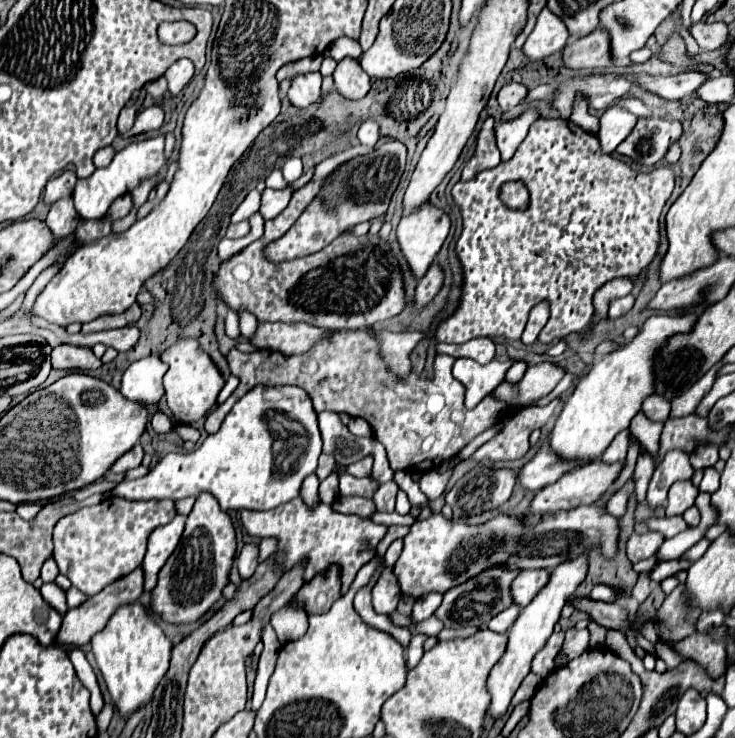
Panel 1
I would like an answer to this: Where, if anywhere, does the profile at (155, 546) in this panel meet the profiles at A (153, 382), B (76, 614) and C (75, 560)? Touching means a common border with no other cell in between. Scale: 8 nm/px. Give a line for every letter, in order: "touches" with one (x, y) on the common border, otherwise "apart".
A: apart
B: touches (142, 578)
C: touches (149, 536)

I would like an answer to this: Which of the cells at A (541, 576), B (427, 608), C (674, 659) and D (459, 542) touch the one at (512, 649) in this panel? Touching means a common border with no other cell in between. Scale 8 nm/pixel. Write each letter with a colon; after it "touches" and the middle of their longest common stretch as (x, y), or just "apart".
A: touches (538, 591)
B: apart
C: apart
D: touches (568, 559)

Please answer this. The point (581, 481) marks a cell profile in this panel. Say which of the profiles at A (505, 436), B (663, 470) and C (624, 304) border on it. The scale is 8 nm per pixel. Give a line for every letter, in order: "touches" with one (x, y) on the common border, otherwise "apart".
A: apart
B: apart
C: apart

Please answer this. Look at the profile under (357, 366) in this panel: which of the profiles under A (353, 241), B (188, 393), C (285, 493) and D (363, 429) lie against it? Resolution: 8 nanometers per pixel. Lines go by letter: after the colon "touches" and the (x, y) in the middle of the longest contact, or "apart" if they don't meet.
A: touches (353, 330)
B: touches (209, 412)
C: touches (267, 385)
D: touches (365, 421)

